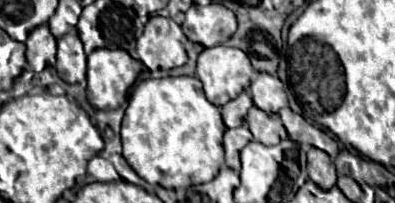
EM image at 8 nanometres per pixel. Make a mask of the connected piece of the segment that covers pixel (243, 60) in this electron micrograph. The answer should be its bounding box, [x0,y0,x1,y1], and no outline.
[196,45,252,107]

